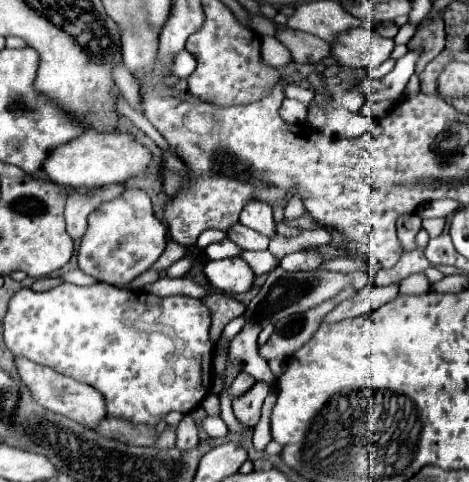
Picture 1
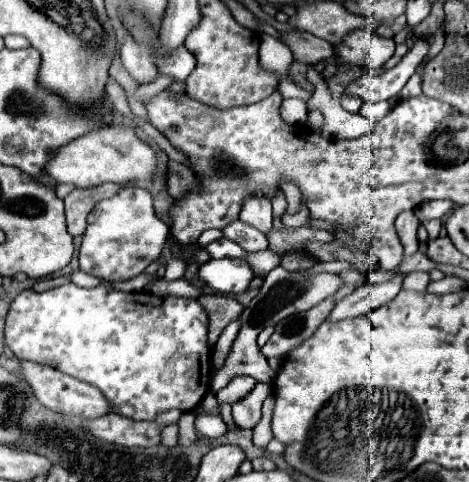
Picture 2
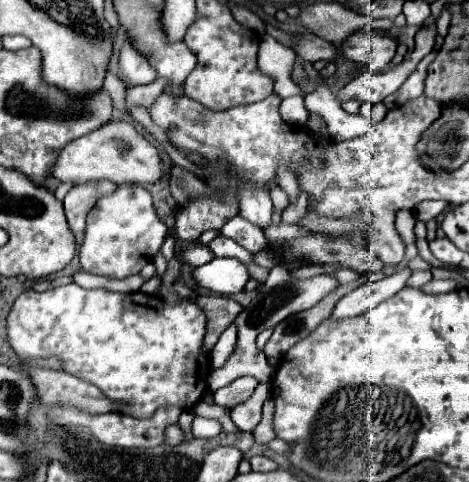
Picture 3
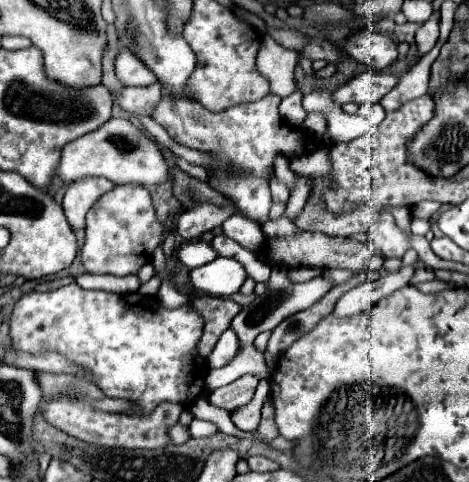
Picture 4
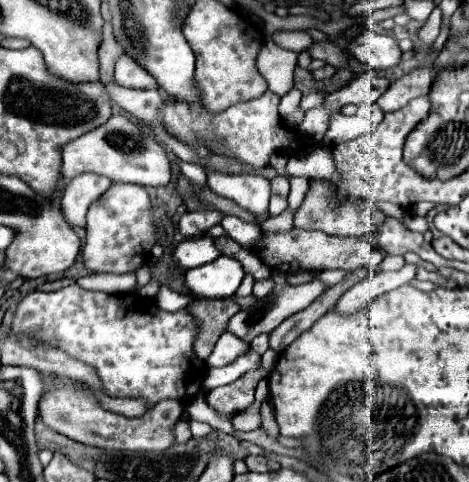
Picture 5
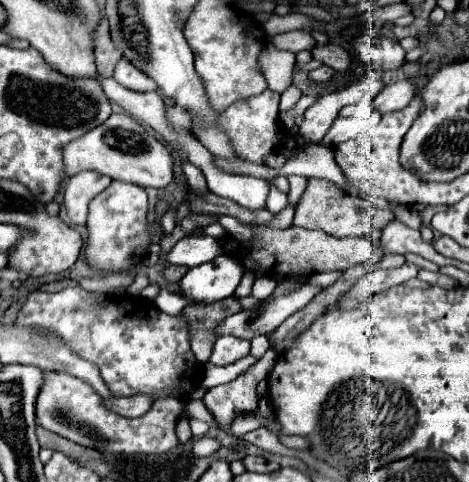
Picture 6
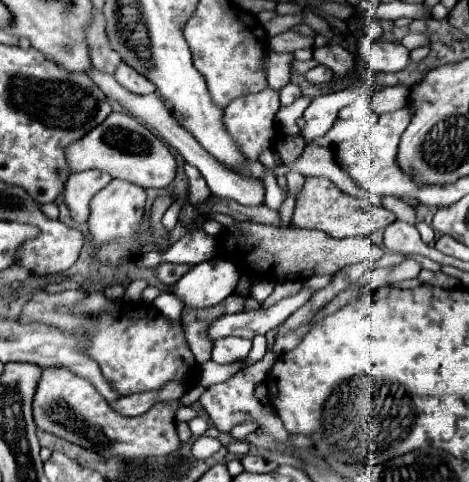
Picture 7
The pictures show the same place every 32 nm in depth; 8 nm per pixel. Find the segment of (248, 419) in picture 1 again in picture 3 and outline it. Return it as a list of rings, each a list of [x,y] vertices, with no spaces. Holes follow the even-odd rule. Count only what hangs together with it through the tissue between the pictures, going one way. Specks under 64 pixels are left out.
[[[258,384],[248,402],[238,404],[236,408],[232,408],[232,412],[230,412],[232,422],[242,432],[252,432],[260,422],[260,410],[262,410],[262,404],[268,396],[270,396],[270,384]]]

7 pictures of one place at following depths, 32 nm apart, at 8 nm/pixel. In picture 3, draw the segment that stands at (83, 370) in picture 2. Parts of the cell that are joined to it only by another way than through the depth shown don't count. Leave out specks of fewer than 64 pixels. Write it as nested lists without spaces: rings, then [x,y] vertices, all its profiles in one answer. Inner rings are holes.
[[[66,284],[66,286],[60,286],[60,288],[54,288],[54,290],[46,290],[46,292],[36,292],[36,290],[28,290],[28,292],[22,292],[16,302],[14,302],[14,308],[12,308],[12,314],[8,318],[8,340],[10,340],[10,346],[12,350],[18,354],[18,356],[28,356],[28,358],[44,358],[44,356],[60,356],[64,360],[64,370],[74,374],[74,376],[80,376],[92,384],[96,384],[104,396],[108,396],[110,400],[120,400],[124,402],[124,408],[122,408],[122,414],[128,414],[128,416],[136,416],[136,418],[148,418],[152,416],[152,412],[156,412],[156,408],[160,406],[180,406],[180,408],[192,408],[198,398],[202,396],[202,392],[206,390],[206,378],[210,374],[210,360],[208,356],[204,356],[204,352],[200,352],[200,340],[204,338],[204,314],[200,312],[200,308],[196,308],[196,304],[192,300],[182,300],[178,304],[166,304],[164,300],[160,300],[158,296],[148,296],[148,294],[142,294],[142,292],[134,292],[134,294],[116,294],[116,292],[108,292],[108,290],[86,290],[86,288],[80,288],[78,284]]]

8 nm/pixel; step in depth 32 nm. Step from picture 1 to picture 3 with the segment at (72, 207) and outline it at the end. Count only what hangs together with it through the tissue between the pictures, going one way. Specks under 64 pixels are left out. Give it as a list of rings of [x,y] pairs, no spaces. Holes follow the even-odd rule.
[[[96,180],[96,182],[72,186],[64,198],[64,210],[66,210],[70,230],[74,234],[82,232],[86,226],[86,214],[92,210],[96,200],[106,194],[112,194],[114,190],[116,190],[116,184],[108,180]]]

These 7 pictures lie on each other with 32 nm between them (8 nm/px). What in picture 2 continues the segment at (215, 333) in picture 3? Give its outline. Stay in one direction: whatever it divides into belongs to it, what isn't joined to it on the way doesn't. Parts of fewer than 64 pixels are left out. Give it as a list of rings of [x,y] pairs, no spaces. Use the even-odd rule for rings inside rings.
[[[219,293],[204,294],[198,298],[202,308],[208,312],[208,346],[212,348],[220,338],[222,330],[240,316],[242,306],[234,298]]]

